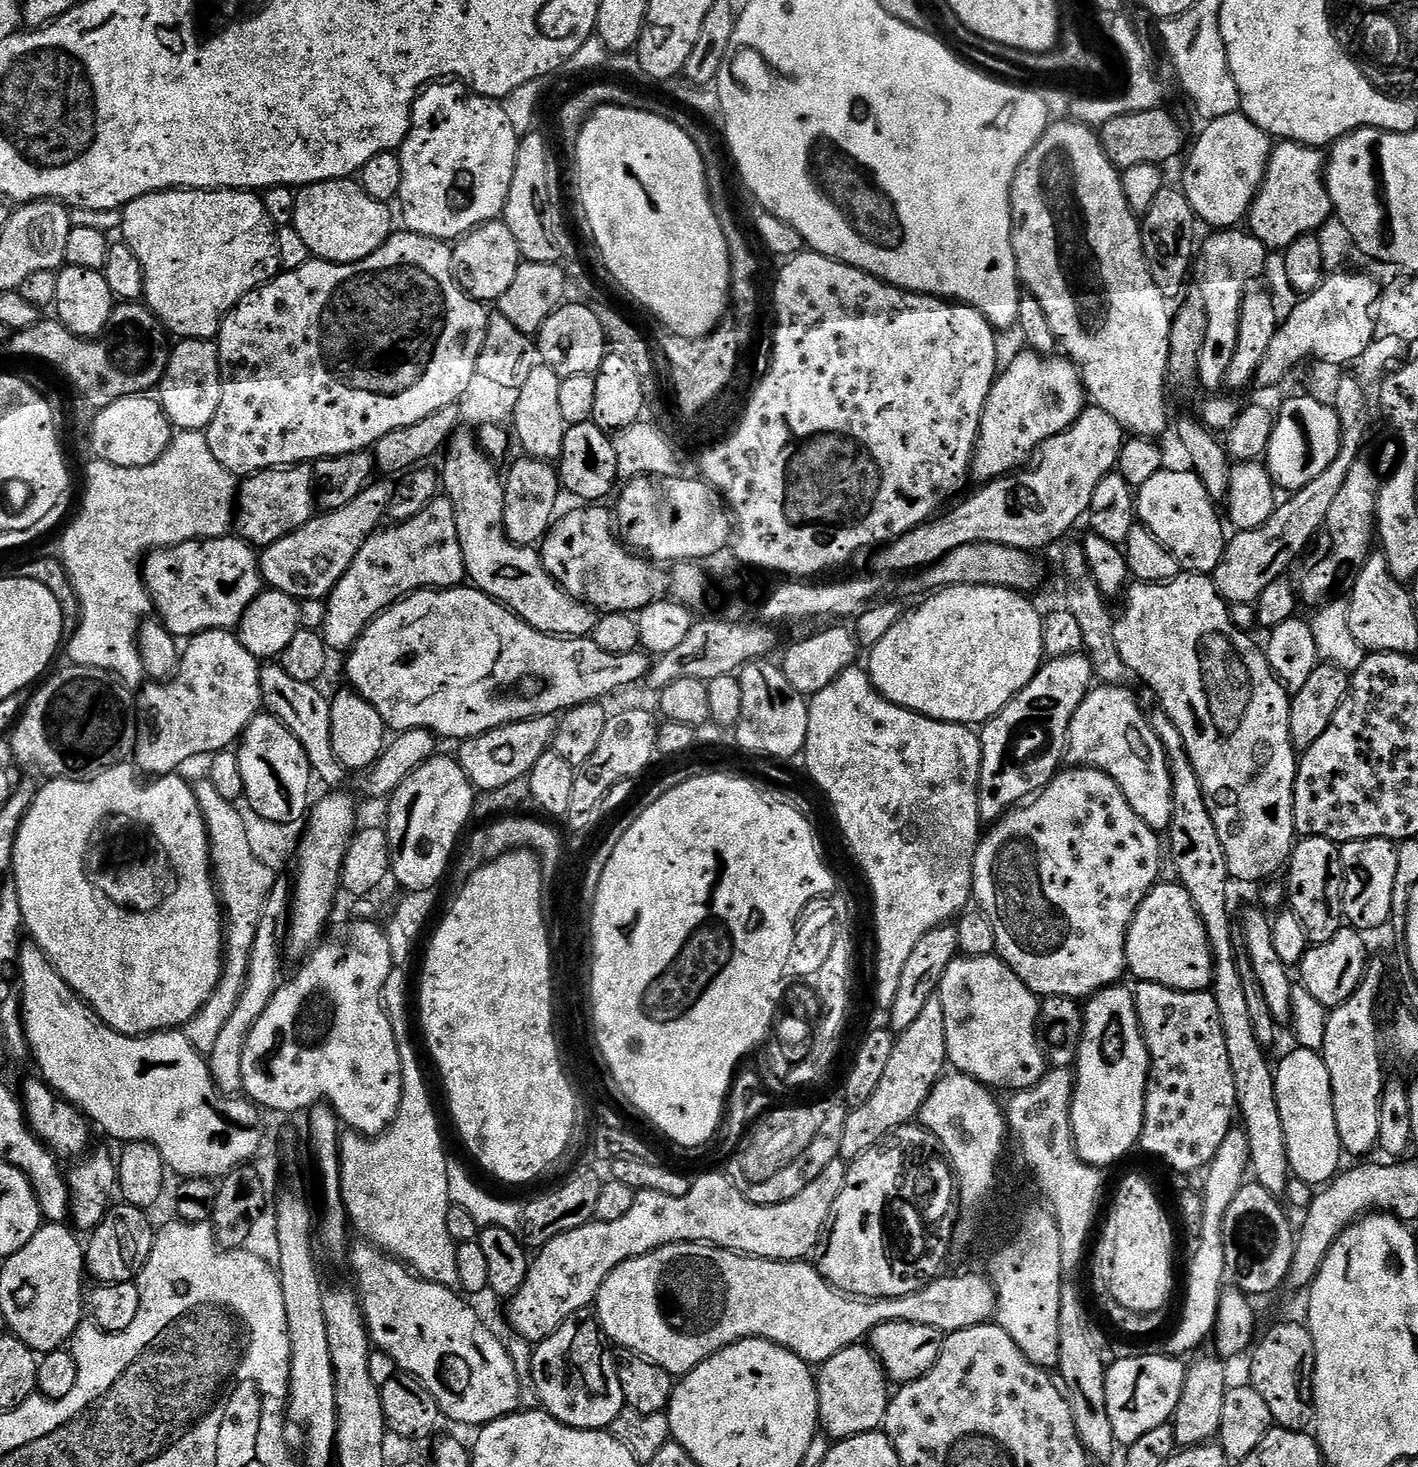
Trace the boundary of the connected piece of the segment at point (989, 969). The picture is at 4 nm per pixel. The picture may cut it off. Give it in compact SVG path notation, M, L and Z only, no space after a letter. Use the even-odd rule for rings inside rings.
M957 955L950 966L946 966L946 974L942 974L938 995L942 1002L942 1014L946 1014L948 1062L959 1075L972 1076L985 1088L1001 1088L1005 1094L1026 1090L1043 1078L1050 1065L1038 1035L1040 1000L999 955Z

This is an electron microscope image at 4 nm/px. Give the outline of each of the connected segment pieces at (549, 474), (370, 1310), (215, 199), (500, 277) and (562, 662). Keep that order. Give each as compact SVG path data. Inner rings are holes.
M523 458L513 466L504 485L504 529L509 540L521 546L536 546L543 541L557 519L556 503L562 497L560 474L555 463Z
M360 1242L353 1250L352 1272L356 1275L354 1288L364 1308L364 1321L368 1323L373 1345L390 1354L401 1373L424 1383L438 1402L441 1417L449 1416L456 1424L483 1426L521 1411L518 1374L507 1343L480 1321L479 1314L463 1300L463 1295L413 1274L401 1261L368 1242Z
M189 188L151 192L122 209L119 231L144 273L143 303L169 333L180 340L215 341L226 314L241 298L261 288L281 271L276 255L278 231L255 191L234 188Z
M492 220L460 237L452 248L453 278L473 300L481 302L499 301L500 296L510 290L510 282L514 282L514 274L518 274L521 263L518 242L514 242L514 234L510 234L500 220Z
M471 586L425 590L405 596L403 600L385 610L381 616L373 618L365 632L356 639L356 644L347 653L347 656L348 680L352 683L349 684L351 691L366 698L366 702L370 702L370 706L374 706L374 710L378 710L378 714L382 714L385 725L391 731L393 728L393 733L399 734L406 730L426 730L433 732L437 738L444 739L445 736L448 740L456 740L455 742L466 741L471 736L481 736L498 726L533 720L539 716L556 716L567 712L570 708L600 702L604 696L617 690L620 686L641 683L654 663L653 657L643 650L614 654L602 650L602 646L598 646L591 638L565 638L542 634L531 628L525 620L515 616L509 608L505 608L496 600L491 600L485 592L480 592Z

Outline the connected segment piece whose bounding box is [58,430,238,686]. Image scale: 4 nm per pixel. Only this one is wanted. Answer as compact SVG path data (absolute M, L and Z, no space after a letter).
M177 431L170 446L150 466L123 468L105 460L93 459L88 468L88 489L84 505L60 540L59 559L80 599L80 625L66 644L69 661L91 668L101 668L129 686L145 683L137 636L140 626L153 615L154 605L144 582L142 565L149 552L173 548L187 540L213 540L229 535L234 528L238 480L214 454L210 454L208 437L203 431Z

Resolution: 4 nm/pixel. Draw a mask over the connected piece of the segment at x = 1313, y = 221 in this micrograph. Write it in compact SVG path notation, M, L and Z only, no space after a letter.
M1277 143L1268 160L1268 169L1256 200L1246 217L1252 235L1264 243L1265 249L1283 250L1298 238L1319 233L1319 228L1333 216L1332 199L1326 183L1325 153L1318 148L1309 148L1307 144Z

